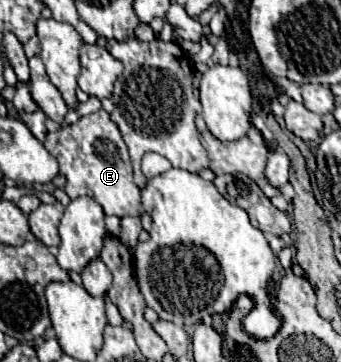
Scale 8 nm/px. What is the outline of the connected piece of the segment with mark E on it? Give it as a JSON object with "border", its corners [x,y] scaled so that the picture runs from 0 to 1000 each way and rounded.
{"border":[[[308,304],[243,320],[202,348],[155,348],[138,365],[132,409],[173,442],[173,481],[196,497],[185,525],[208,552],[255,536],[302,569],[314,597],[402,597],[413,586],[413,536],[390,503],[372,403]]]}

